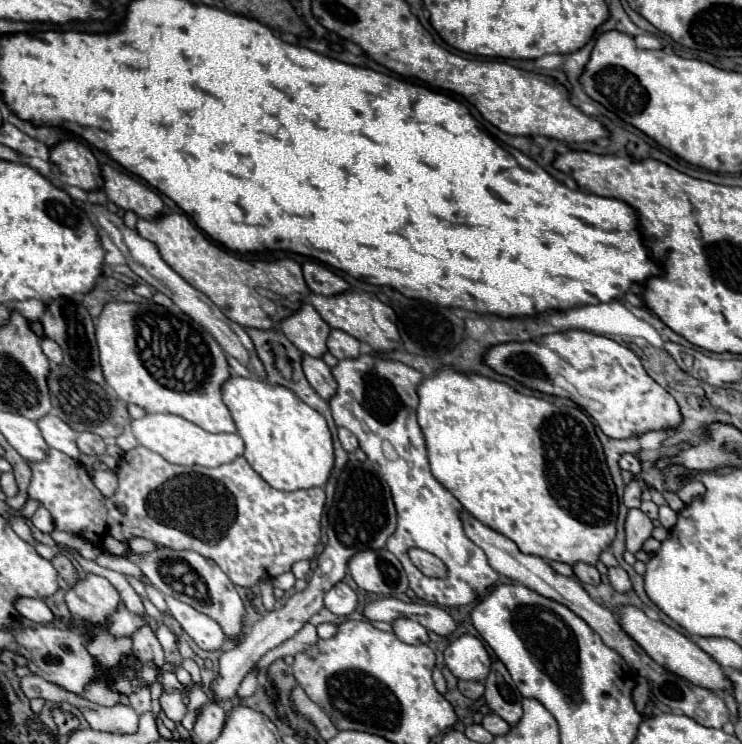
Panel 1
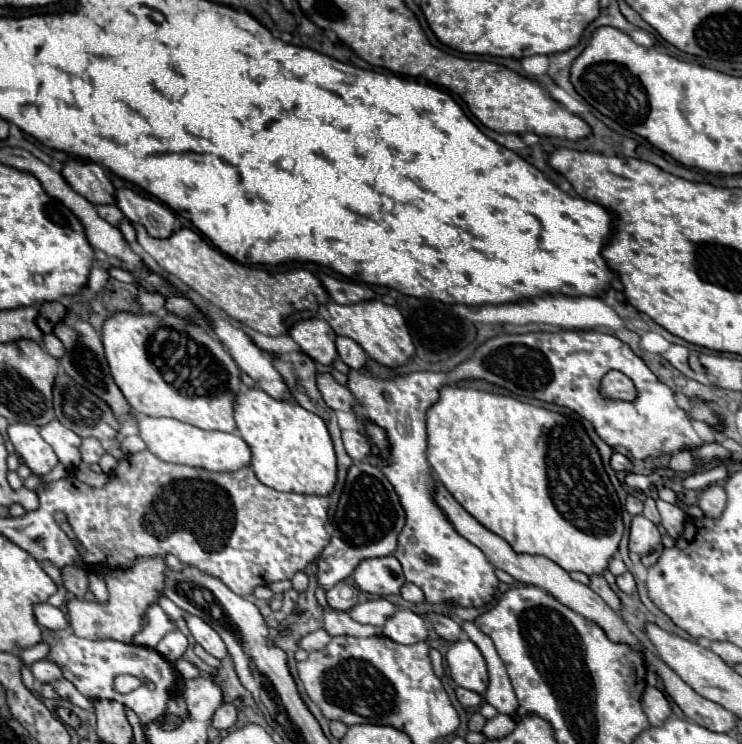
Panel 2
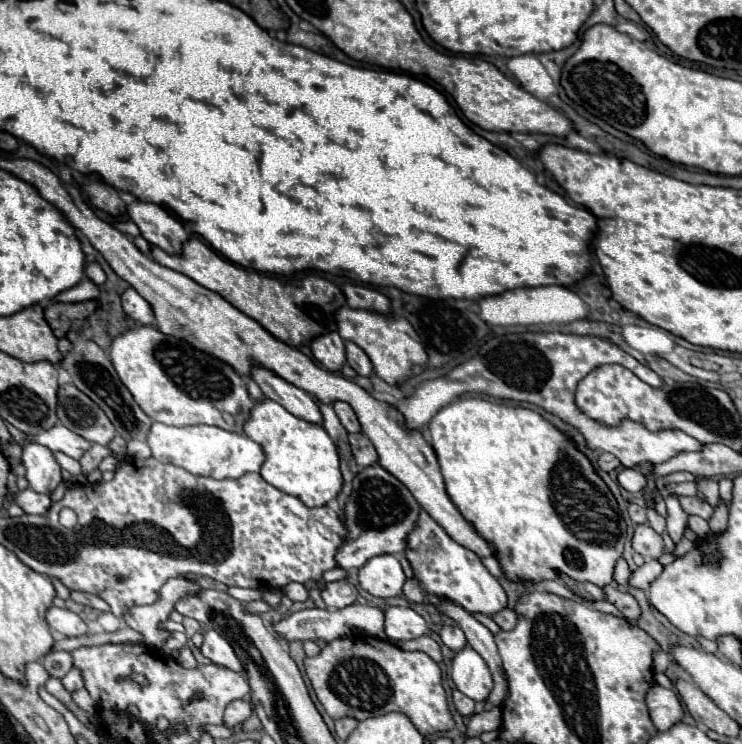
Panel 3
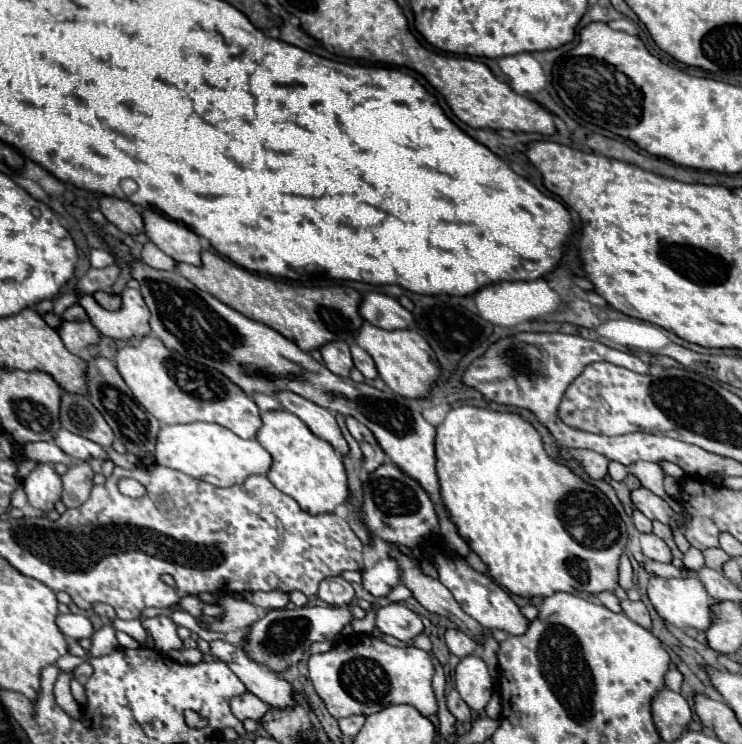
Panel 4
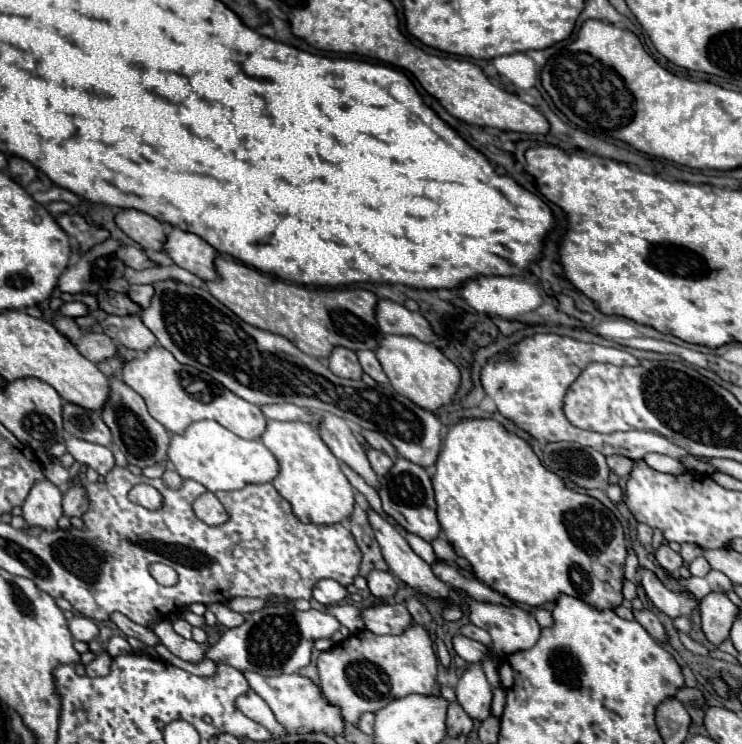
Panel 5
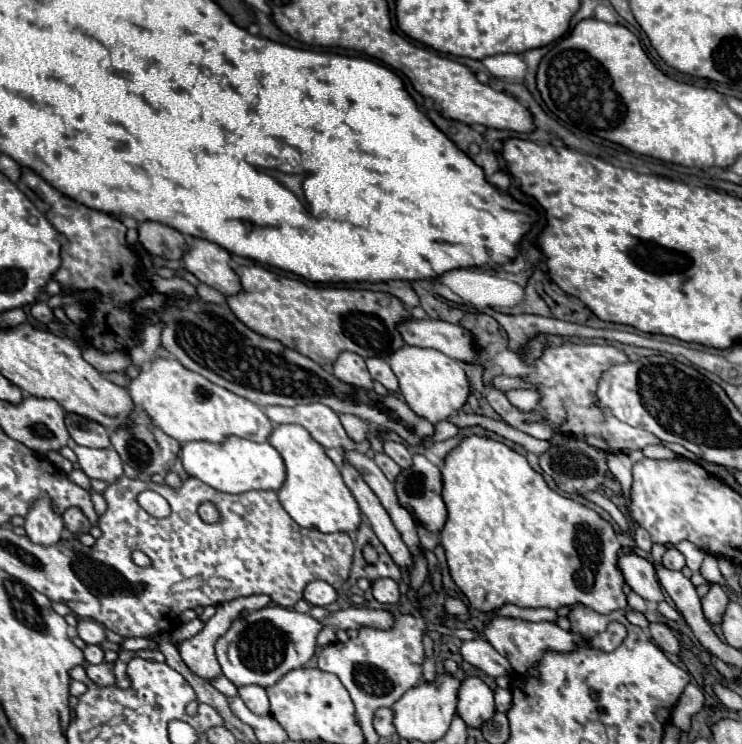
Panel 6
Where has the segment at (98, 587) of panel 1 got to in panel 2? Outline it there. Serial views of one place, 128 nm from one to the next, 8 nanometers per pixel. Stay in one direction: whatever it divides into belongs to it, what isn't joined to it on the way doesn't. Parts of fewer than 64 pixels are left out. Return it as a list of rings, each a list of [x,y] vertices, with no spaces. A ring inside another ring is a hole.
[[[152,556],[152,558],[138,558],[134,568],[128,572],[108,572],[104,576],[104,582],[108,588],[106,604],[96,600],[86,602],[84,598],[72,598],[66,602],[72,632],[88,640],[110,638],[110,640],[132,644],[132,638],[142,628],[142,618],[146,616],[146,608],[158,600],[158,592],[164,586],[164,570],[166,570],[164,558]]]

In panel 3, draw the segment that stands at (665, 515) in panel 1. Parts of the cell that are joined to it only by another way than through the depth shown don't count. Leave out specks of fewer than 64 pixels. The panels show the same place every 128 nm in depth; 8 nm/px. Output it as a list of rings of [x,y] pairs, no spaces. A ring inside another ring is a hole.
[[[668,496],[666,498],[666,532],[670,534],[670,538],[674,540],[674,544],[680,542],[680,538],[684,536],[684,530],[688,526],[688,514],[680,508],[680,502],[676,496]]]

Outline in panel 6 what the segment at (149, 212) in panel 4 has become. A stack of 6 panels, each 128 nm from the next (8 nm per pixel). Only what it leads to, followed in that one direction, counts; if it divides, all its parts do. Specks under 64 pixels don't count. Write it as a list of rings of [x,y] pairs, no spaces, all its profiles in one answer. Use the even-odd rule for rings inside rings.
[[[194,238],[182,256],[184,268],[192,272],[200,282],[220,290],[222,294],[240,292],[240,278],[230,268],[230,254],[208,240]]]

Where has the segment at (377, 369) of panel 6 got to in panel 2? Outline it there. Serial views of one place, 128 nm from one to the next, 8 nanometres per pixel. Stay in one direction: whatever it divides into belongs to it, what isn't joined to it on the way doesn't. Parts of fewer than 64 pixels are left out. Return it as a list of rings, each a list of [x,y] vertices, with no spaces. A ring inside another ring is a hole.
[[[338,336],[336,338],[336,350],[338,350],[338,358],[348,364],[350,368],[362,368],[366,364],[366,354],[360,348],[360,344],[356,344],[352,338],[346,336]]]

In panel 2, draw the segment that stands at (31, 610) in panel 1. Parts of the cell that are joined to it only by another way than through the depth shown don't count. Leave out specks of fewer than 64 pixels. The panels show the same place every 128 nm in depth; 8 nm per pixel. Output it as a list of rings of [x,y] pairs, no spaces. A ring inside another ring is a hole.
[[[46,602],[34,604],[34,616],[36,616],[36,622],[44,628],[50,628],[50,630],[66,630],[68,628],[66,614],[62,614],[60,608],[54,608]]]

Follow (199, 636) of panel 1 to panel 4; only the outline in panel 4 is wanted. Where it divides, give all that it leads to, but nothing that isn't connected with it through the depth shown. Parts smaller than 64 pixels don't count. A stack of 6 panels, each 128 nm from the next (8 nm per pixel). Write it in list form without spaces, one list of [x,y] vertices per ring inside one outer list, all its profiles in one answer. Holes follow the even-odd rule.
[[[212,640],[210,654],[226,662],[228,668],[244,682],[244,686],[260,700],[264,700],[268,706],[286,708],[294,704],[292,684],[288,684],[288,680],[268,670],[266,666],[250,660],[242,648],[236,648],[226,640]]]

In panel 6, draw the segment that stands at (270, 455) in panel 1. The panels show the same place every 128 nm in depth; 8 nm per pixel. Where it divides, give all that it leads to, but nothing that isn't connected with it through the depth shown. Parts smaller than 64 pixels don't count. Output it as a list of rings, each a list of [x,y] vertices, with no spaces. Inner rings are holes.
[[[278,424],[268,442],[278,450],[286,466],[286,480],[278,490],[278,500],[294,522],[320,532],[350,532],[358,528],[360,508],[352,492],[344,484],[336,464],[326,456],[326,448],[318,444],[306,428],[298,424]]]

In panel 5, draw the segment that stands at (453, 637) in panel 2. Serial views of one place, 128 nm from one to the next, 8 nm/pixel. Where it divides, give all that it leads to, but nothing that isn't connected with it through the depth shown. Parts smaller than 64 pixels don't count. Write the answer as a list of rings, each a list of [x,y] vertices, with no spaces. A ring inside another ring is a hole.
[[[456,634],[452,638],[452,646],[454,646],[454,652],[464,658],[466,662],[470,664],[476,664],[476,662],[482,662],[486,656],[488,656],[488,648],[476,640],[470,640],[462,634]]]

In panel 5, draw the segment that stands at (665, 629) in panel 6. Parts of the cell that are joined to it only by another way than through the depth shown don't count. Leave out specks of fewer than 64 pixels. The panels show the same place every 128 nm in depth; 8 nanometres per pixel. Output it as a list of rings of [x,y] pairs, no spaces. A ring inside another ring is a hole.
[[[632,608],[632,612],[634,612],[634,618],[642,624],[642,628],[652,636],[652,638],[656,638],[658,642],[666,642],[666,634],[664,634],[664,628],[662,628],[662,624],[660,624],[660,620],[656,618],[656,614],[652,612],[652,610],[648,610],[648,608],[642,608],[642,610],[634,610]]]

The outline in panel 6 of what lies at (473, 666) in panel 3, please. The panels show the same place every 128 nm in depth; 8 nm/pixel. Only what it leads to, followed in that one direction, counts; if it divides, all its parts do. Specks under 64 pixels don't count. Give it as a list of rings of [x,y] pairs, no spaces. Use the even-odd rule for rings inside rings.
[[[466,676],[458,688],[458,712],[472,728],[480,728],[486,720],[490,720],[496,712],[490,686],[478,676]]]

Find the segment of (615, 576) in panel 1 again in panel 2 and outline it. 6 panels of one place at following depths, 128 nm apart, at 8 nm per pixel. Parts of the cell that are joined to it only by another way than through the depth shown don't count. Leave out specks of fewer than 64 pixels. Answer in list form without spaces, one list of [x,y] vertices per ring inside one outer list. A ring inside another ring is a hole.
[[[624,572],[624,574],[616,576],[616,584],[618,584],[618,588],[620,588],[622,592],[626,592],[626,594],[636,592],[636,582],[634,582],[634,578],[632,578],[630,572]]]

